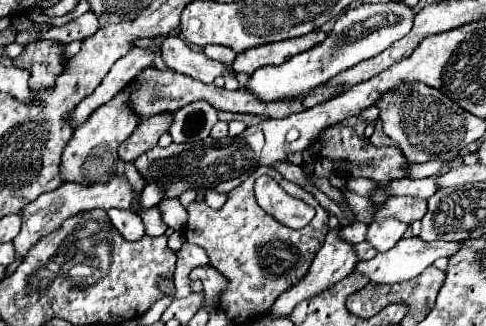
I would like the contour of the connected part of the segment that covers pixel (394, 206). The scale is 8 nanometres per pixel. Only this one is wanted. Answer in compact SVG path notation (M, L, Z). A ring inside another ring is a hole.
M391 197L387 205L375 207L375 221L383 217L395 217L399 221L419 221L427 213L427 201L419 197Z

